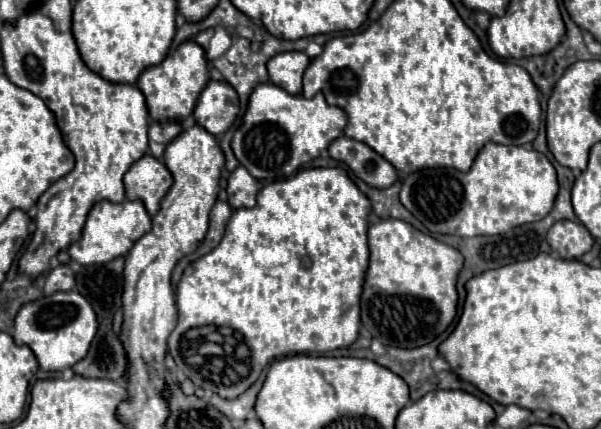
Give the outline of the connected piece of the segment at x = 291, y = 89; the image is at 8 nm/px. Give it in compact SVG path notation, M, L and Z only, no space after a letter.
M280 52L268 60L270 80L288 94L302 92L302 74L308 68L310 58L304 52Z

